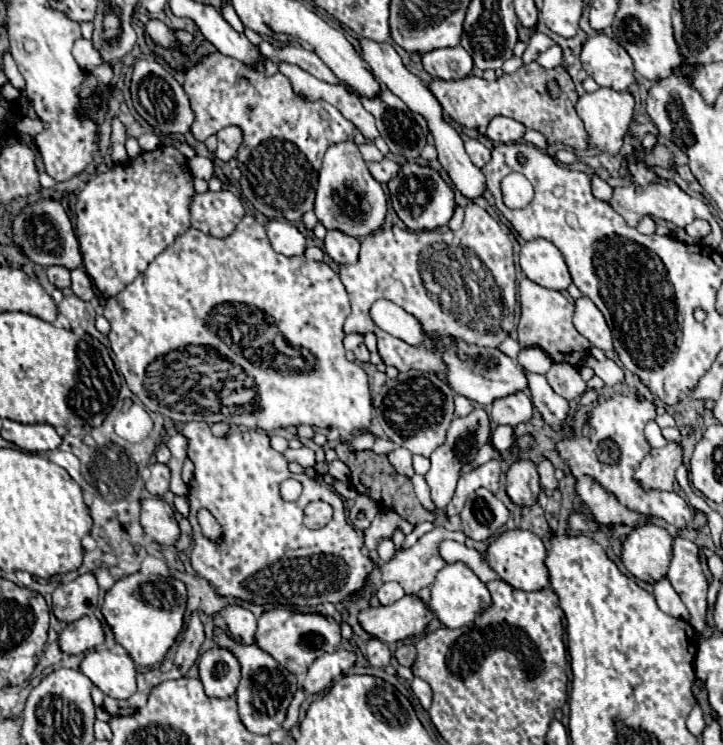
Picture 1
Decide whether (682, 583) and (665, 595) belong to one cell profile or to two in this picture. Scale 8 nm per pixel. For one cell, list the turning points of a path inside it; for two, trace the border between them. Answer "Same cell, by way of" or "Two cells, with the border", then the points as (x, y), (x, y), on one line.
Two cells, with the border (667, 577), (671, 586), (673, 586), (673, 590), (679, 594), (679, 598), (681, 598), (688, 609), (690, 615), (689, 622)

